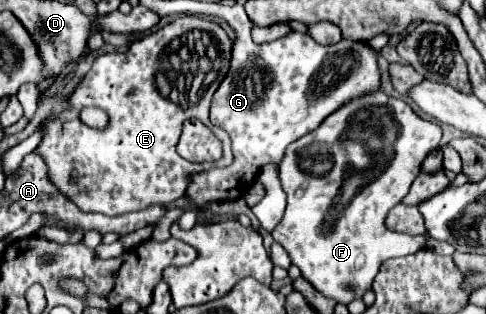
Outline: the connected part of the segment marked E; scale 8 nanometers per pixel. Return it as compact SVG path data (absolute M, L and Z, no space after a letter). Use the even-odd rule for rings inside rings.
M180 16L158 32L144 36L128 46L126 52L102 54L94 60L90 72L82 78L78 88L68 100L68 108L56 116L46 116L40 122L42 140L36 152L42 156L48 168L48 178L62 196L74 202L82 212L98 212L104 216L120 216L126 212L138 212L152 204L168 206L170 202L184 196L188 174L198 170L210 170L216 166L228 166L232 162L230 136L216 128L216 136L224 146L224 156L218 162L192 164L182 160L176 152L176 142L186 118L198 118L206 126L212 94L228 72L232 40L226 36L220 24L198 16ZM96 106L108 114L108 124L104 130L90 128L80 120L82 108Z

